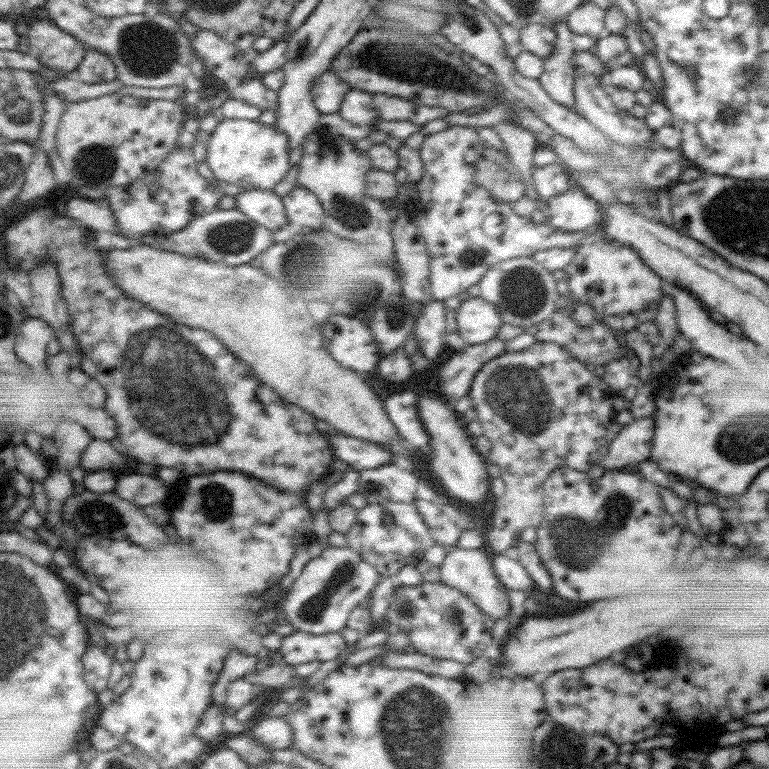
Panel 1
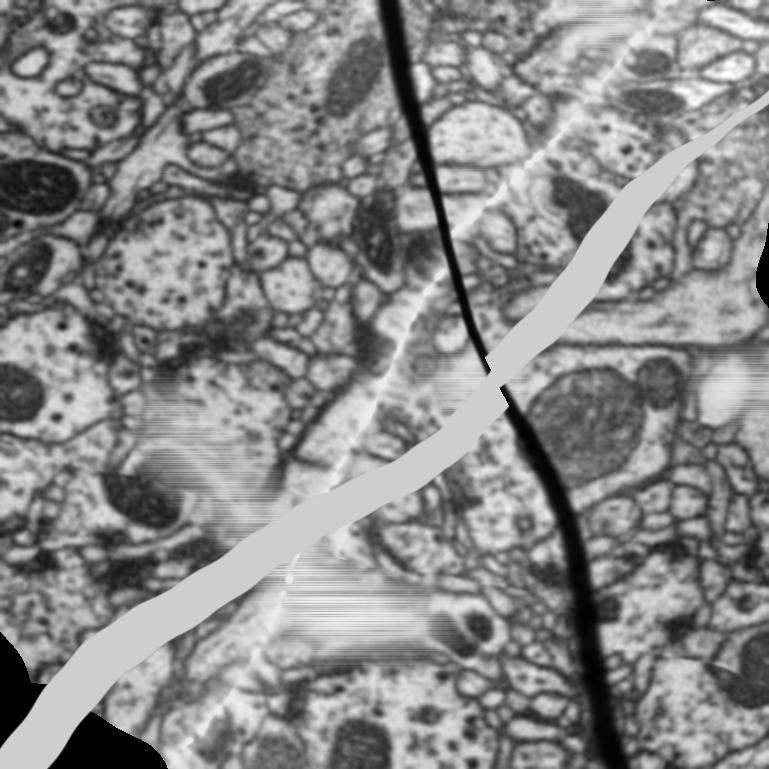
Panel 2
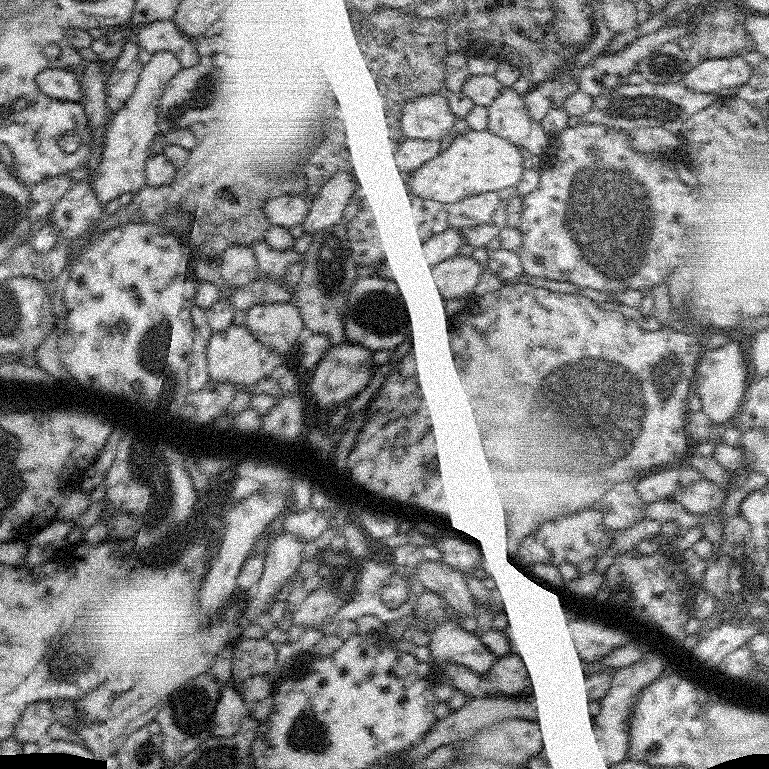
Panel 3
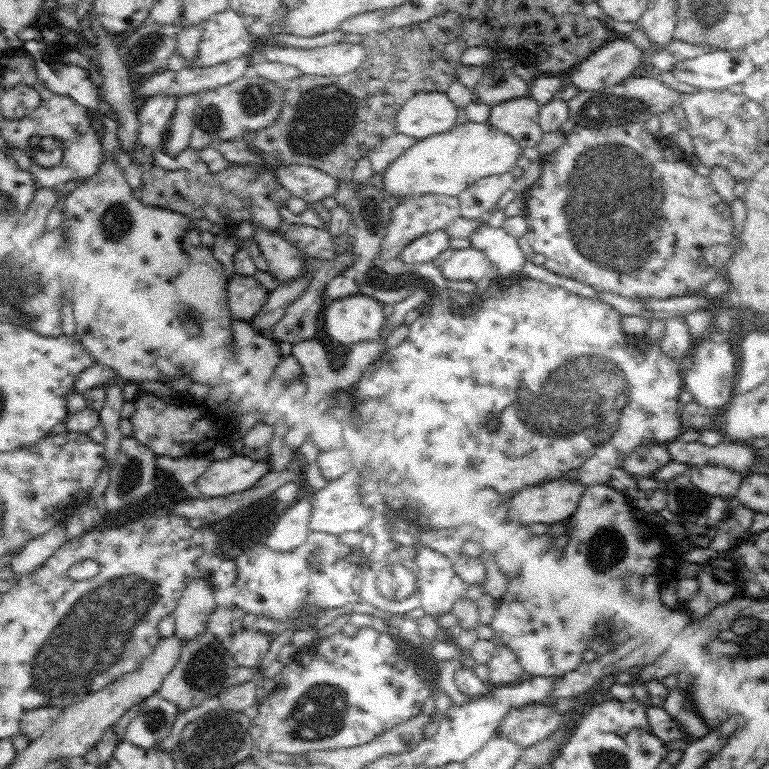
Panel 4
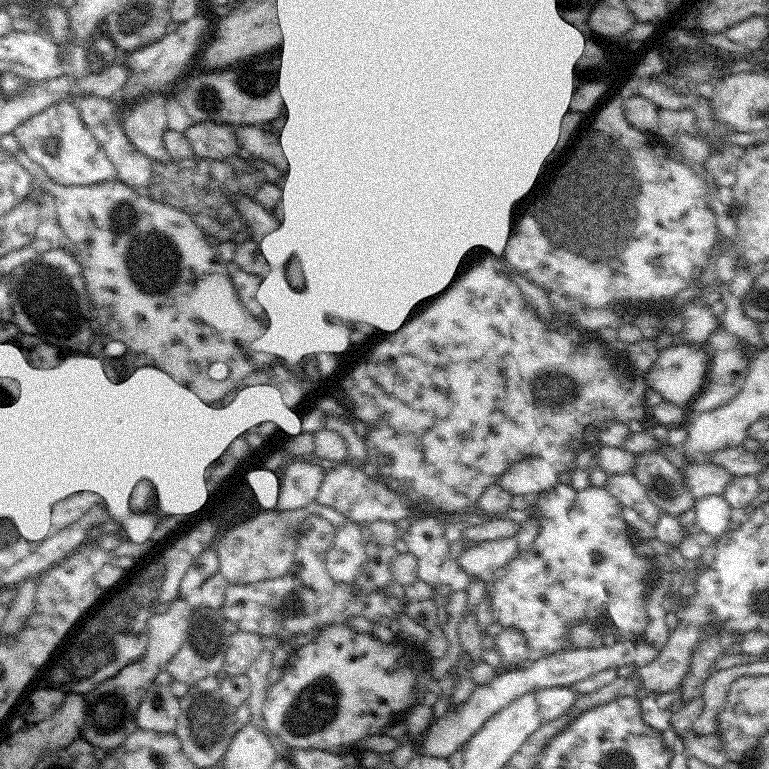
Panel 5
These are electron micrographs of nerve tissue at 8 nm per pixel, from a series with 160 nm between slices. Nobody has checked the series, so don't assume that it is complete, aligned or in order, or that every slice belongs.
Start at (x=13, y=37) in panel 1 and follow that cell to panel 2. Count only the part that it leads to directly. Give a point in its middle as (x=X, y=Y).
(x=736, y=67)

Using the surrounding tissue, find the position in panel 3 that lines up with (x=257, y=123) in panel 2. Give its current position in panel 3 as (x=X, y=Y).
(x=206, y=147)

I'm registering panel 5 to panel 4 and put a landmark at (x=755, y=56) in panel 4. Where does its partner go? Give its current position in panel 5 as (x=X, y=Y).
(x=731, y=47)

